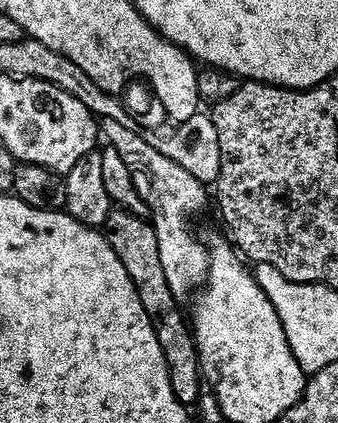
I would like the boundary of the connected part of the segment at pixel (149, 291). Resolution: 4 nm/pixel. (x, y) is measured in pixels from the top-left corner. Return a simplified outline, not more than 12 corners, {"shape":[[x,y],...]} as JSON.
{"shape":[[113,207],[103,232],[153,321],[175,399],[203,392],[152,221]]}

